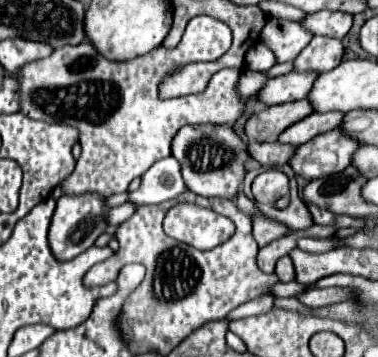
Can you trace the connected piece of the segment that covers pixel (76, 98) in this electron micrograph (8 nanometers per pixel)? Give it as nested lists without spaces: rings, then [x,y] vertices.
[[[211,16],[189,20],[181,42],[175,48],[153,48],[151,52],[115,62],[95,50],[91,42],[63,46],[49,58],[31,62],[17,76],[21,82],[21,112],[33,120],[69,124],[79,130],[83,148],[77,168],[65,182],[65,194],[99,192],[113,196],[125,192],[133,178],[143,176],[157,160],[171,156],[171,140],[185,124],[235,124],[243,114],[247,98],[239,96],[239,68],[219,70],[209,88],[195,96],[159,98],[159,84],[183,64],[221,58],[231,46],[231,28]]]

